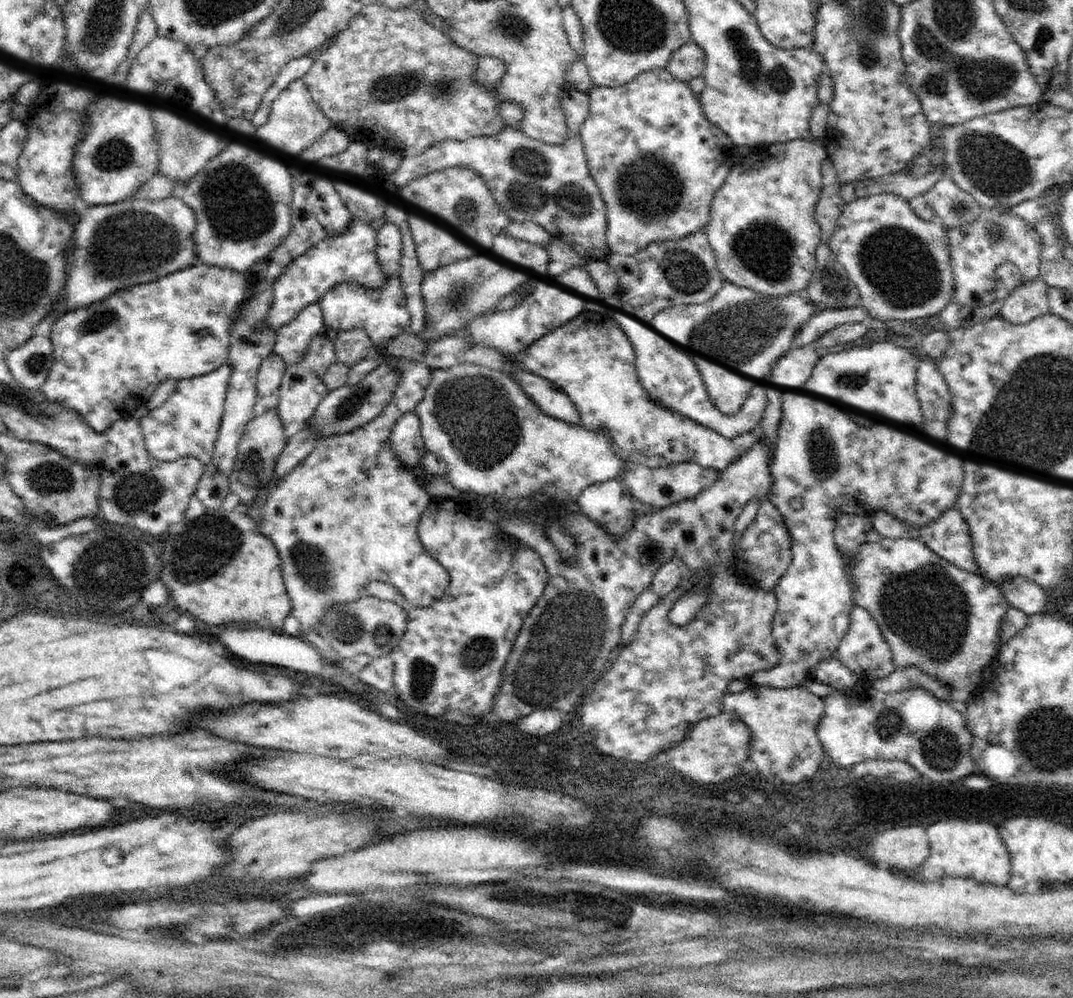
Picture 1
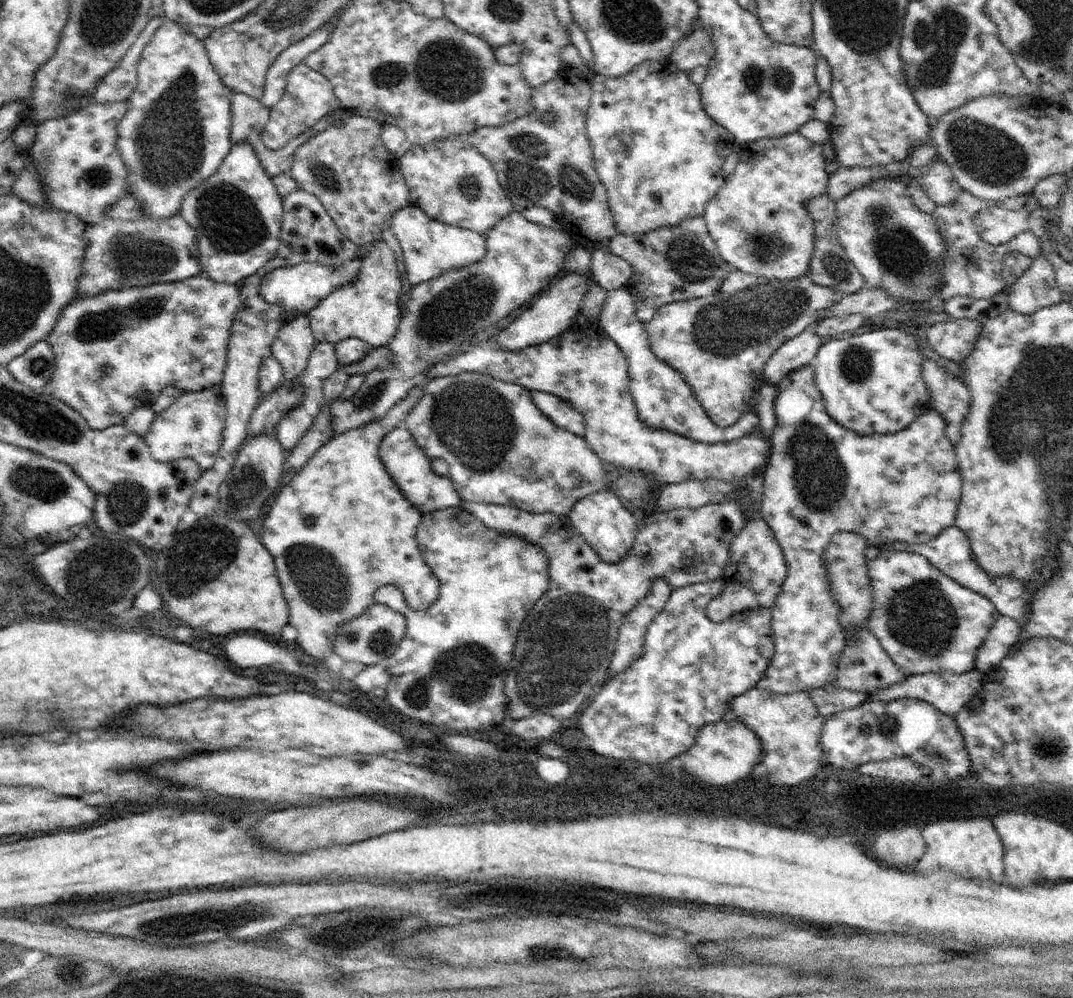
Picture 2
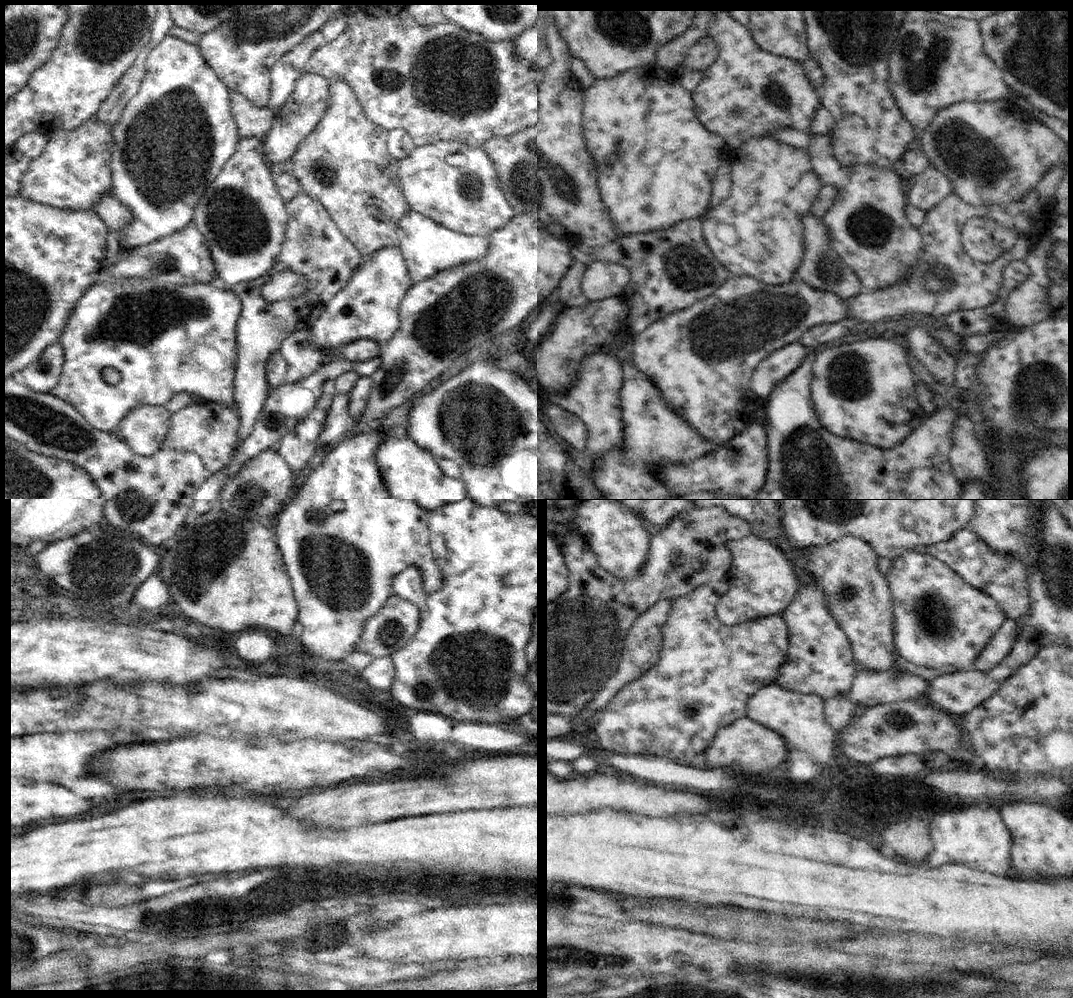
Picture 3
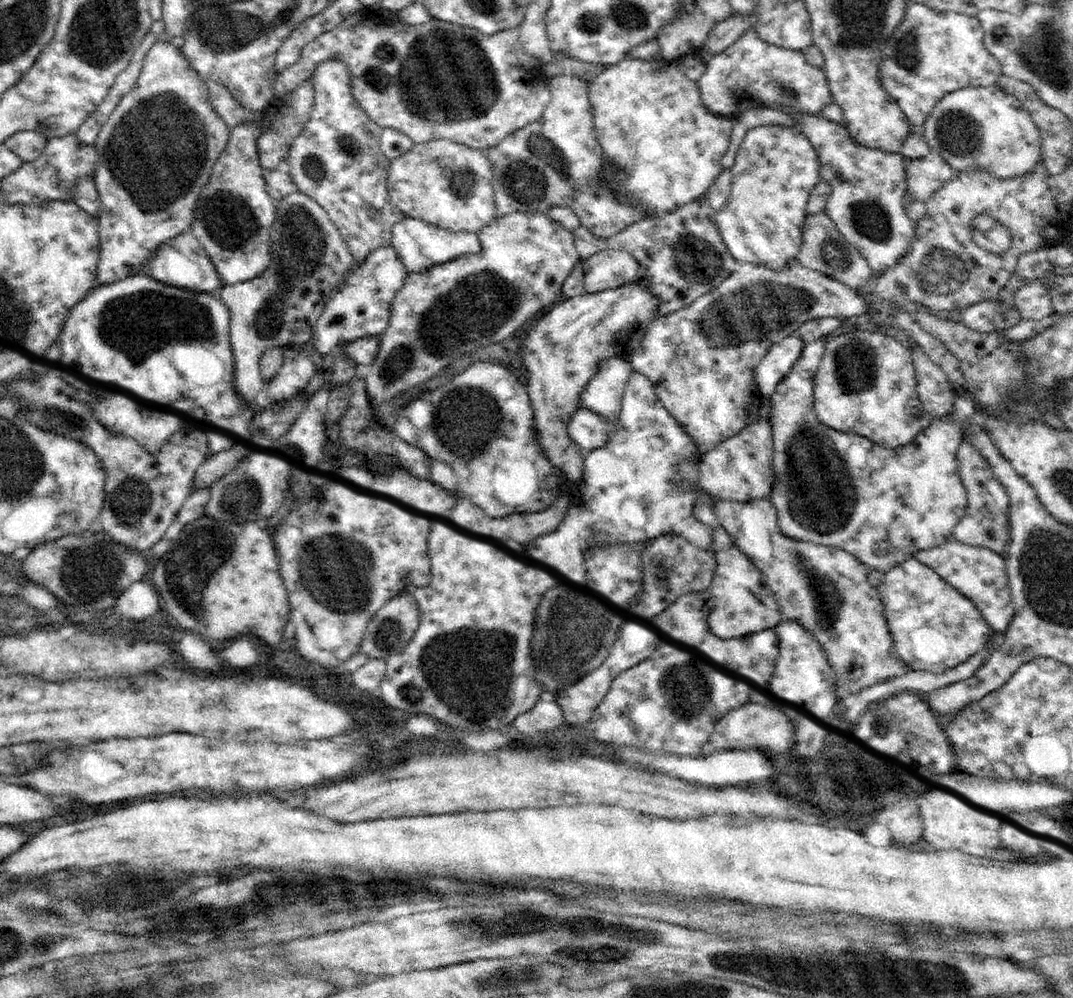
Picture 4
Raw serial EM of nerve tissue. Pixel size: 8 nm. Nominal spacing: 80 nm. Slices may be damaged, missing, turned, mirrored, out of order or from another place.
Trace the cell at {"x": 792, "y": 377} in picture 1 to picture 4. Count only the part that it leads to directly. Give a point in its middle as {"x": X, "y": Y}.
{"x": 776, "y": 364}

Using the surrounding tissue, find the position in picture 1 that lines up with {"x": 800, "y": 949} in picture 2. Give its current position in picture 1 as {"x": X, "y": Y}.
{"x": 802, "y": 945}

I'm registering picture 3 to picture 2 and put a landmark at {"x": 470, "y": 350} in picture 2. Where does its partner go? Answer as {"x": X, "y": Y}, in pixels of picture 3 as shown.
{"x": 475, "y": 354}

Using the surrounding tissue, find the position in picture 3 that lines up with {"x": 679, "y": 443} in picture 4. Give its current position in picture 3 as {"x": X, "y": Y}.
{"x": 676, "y": 447}

